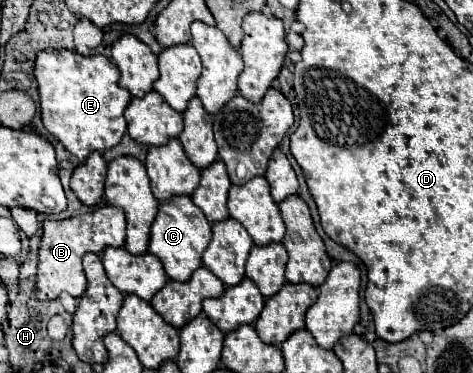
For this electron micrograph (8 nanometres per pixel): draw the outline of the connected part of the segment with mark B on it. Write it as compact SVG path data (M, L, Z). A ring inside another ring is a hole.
M104 205L92 213L70 217L64 221L42 221L42 241L38 249L38 273L34 293L40 301L52 301L60 293L70 293L72 297L82 297L86 291L86 275L82 271L82 257L86 253L100 255L106 247L124 247L126 239L126 219L122 209Z

